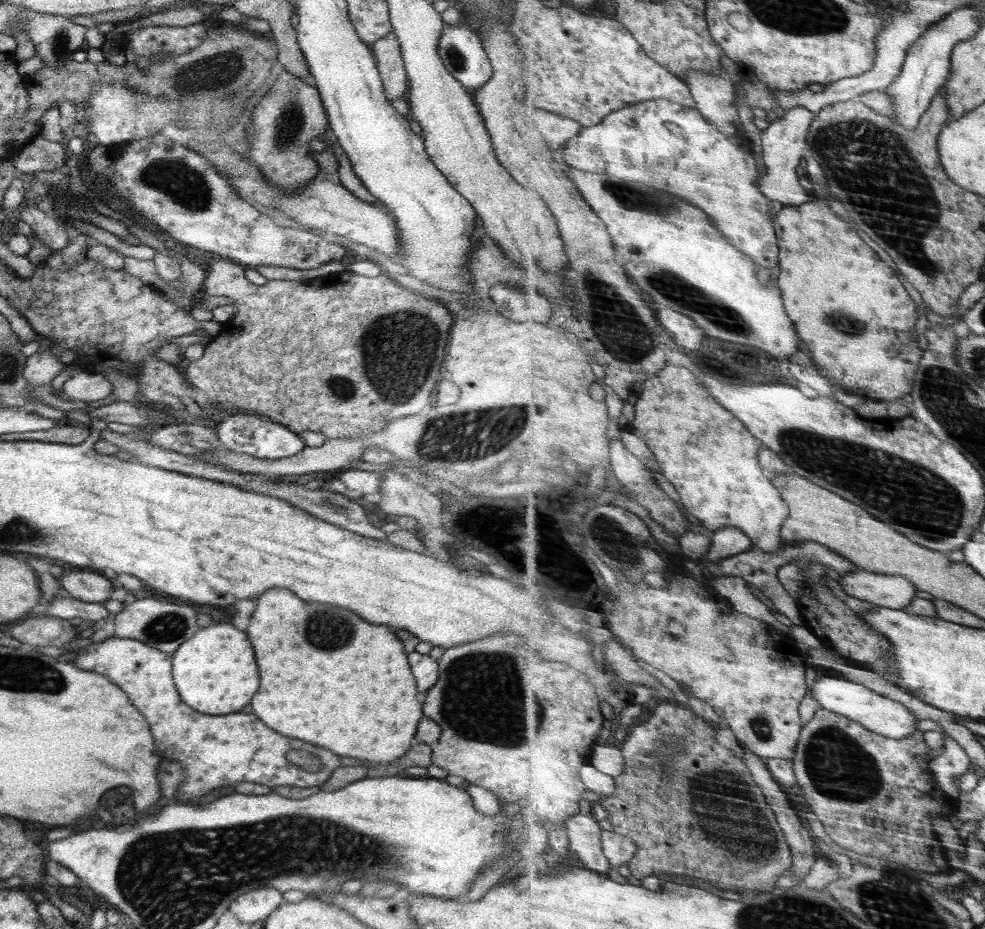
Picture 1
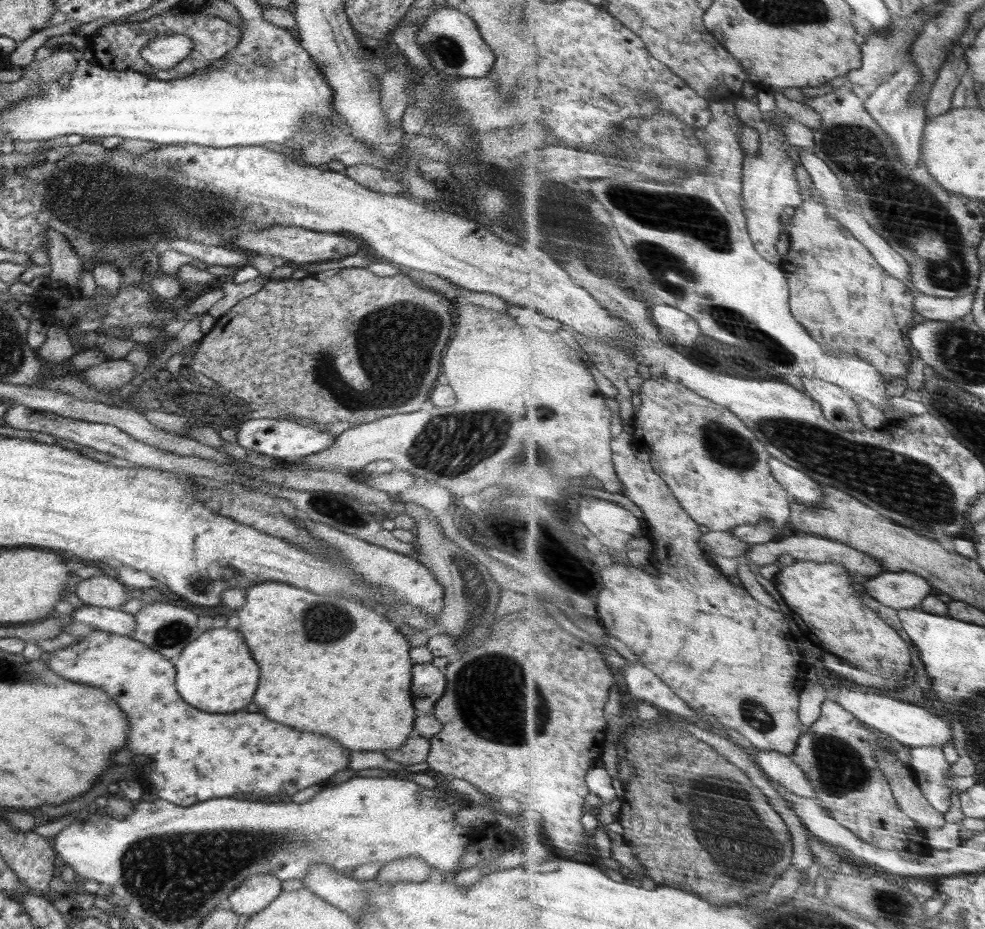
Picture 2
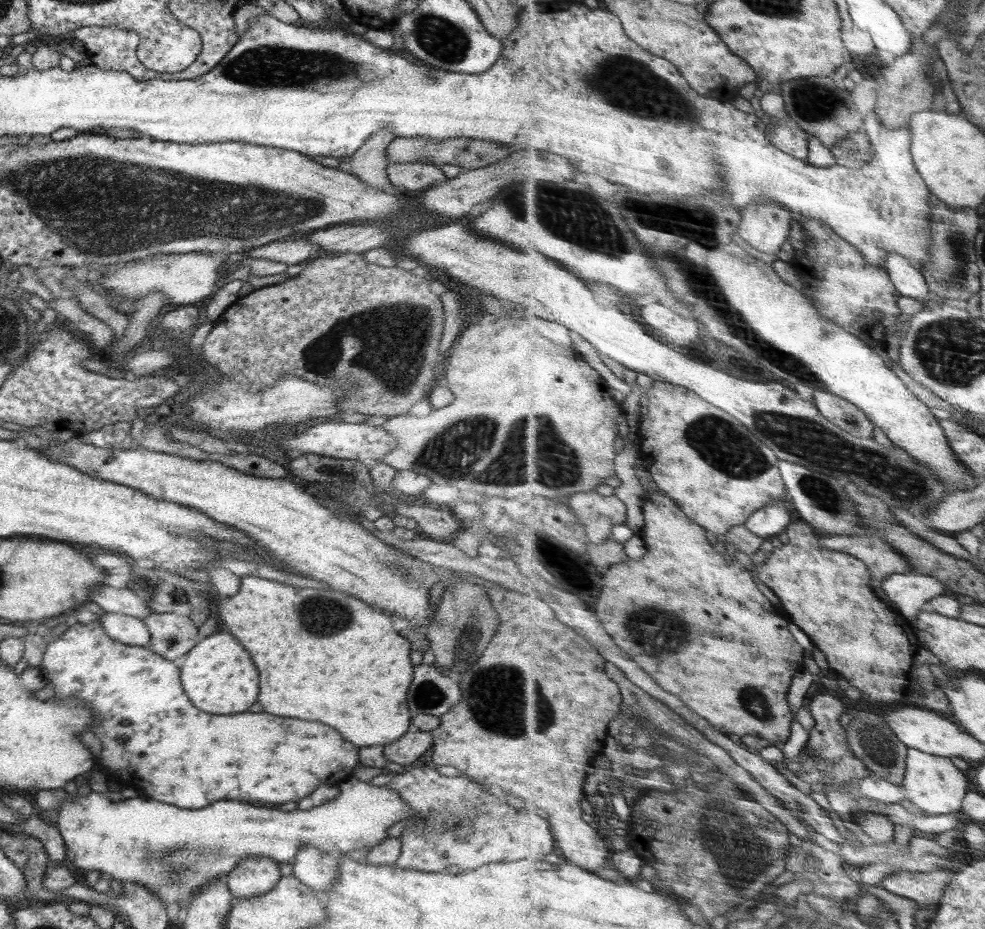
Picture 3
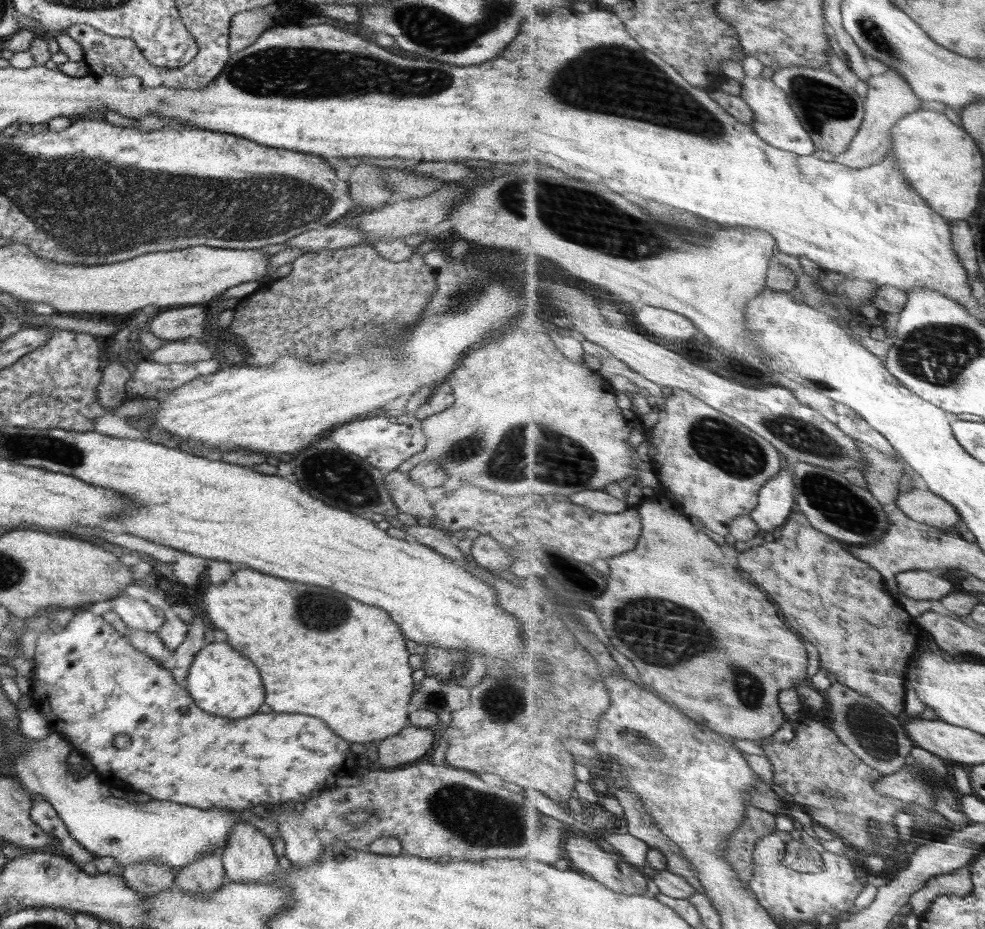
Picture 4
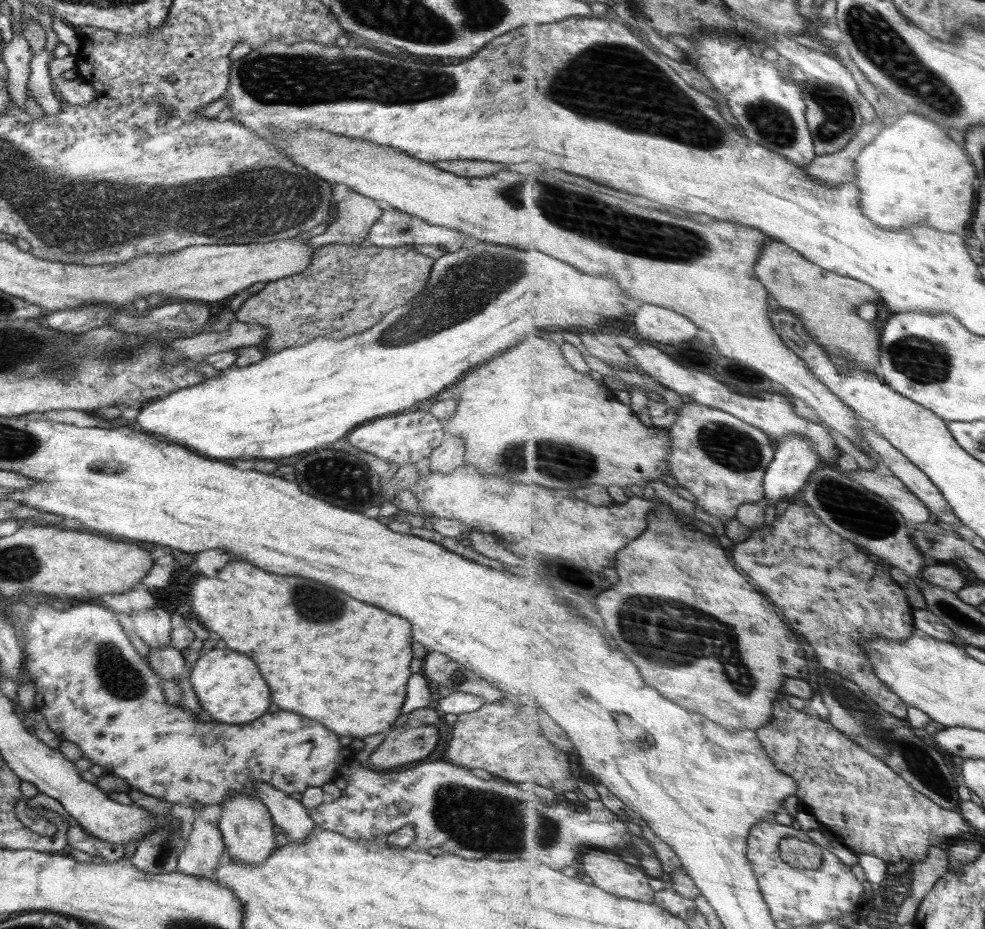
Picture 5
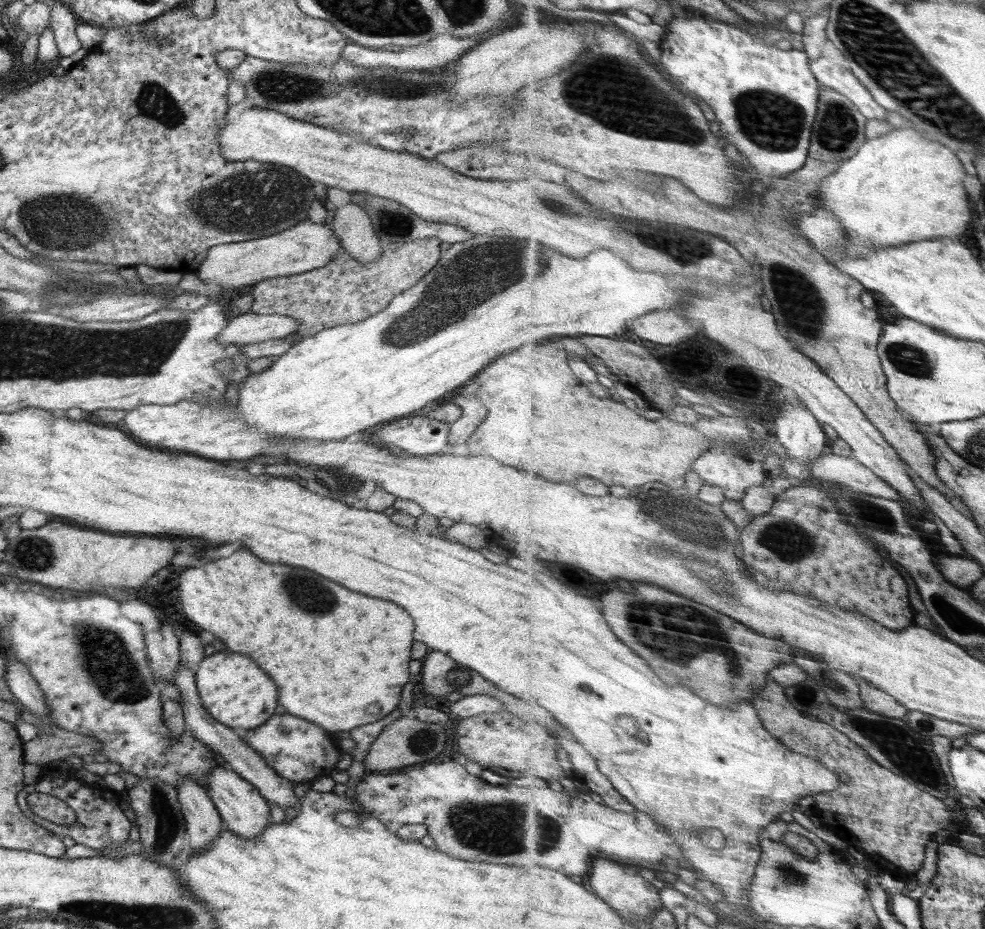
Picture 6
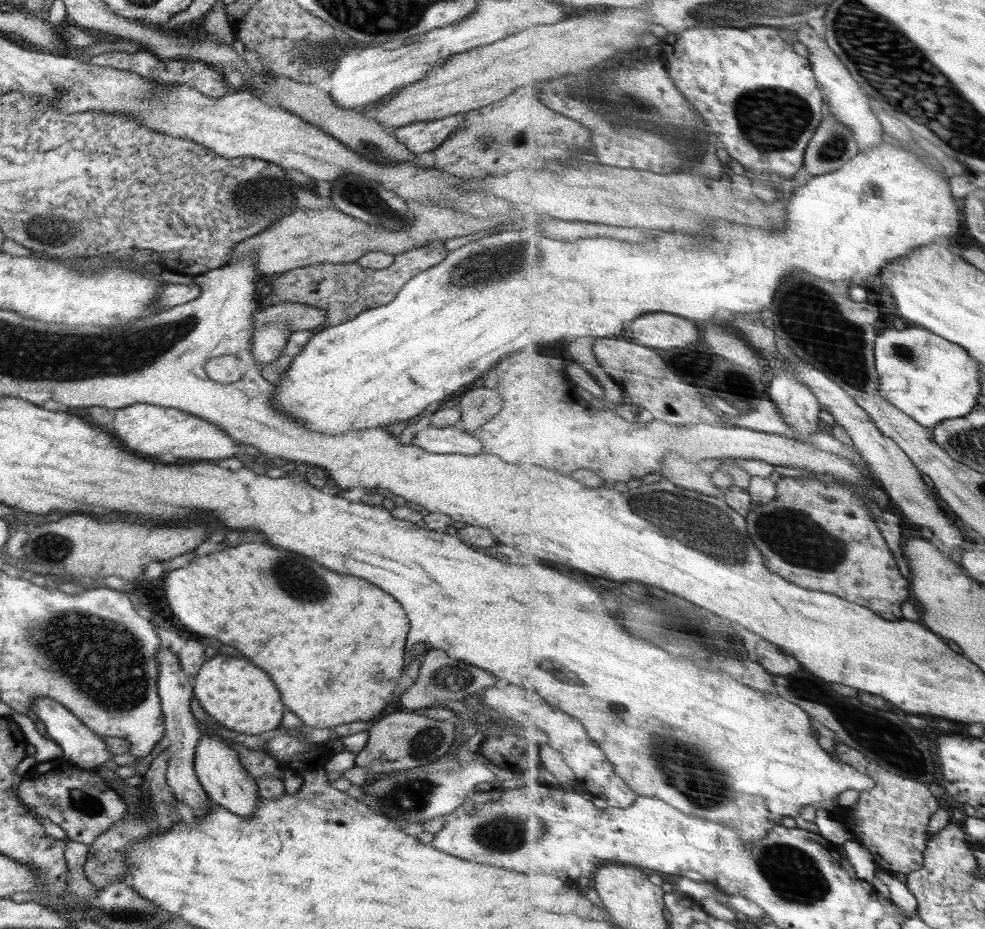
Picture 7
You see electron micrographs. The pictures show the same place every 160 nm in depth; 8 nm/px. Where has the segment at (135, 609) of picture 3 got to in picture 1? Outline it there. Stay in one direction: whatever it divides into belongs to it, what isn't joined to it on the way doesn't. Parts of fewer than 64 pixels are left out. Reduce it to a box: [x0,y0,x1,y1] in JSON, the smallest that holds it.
[56,570,114,603]

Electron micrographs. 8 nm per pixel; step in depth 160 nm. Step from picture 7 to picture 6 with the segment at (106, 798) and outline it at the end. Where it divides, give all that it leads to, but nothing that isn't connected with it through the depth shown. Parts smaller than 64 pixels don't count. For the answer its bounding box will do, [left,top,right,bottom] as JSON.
[17,770,133,851]

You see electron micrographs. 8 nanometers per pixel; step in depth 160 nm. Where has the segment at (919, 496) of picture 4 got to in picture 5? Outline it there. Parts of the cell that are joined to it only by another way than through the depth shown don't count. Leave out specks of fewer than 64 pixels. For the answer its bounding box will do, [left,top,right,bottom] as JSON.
[846,468,932,524]

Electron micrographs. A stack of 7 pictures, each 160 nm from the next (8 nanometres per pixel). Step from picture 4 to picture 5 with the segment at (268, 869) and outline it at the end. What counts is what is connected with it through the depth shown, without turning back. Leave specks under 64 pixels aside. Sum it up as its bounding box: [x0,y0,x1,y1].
[218,794,277,865]

